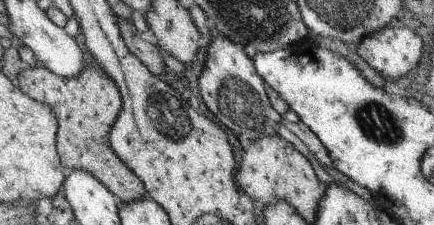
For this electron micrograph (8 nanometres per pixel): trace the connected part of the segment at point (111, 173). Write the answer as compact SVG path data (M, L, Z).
M44 66L23 67L16 76L19 90L36 101L44 101L58 121L55 150L63 167L88 170L122 203L146 196L143 183L111 150L108 134L121 108L117 85L100 69L85 66L75 76L60 77Z

